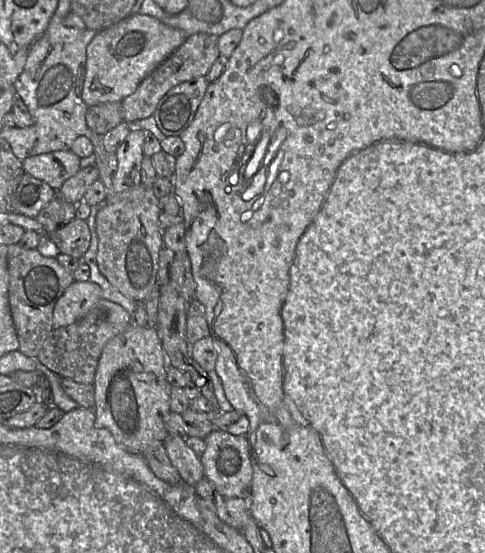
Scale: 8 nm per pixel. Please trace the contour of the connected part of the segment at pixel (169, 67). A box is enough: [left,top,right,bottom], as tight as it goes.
[122,33,220,123]

